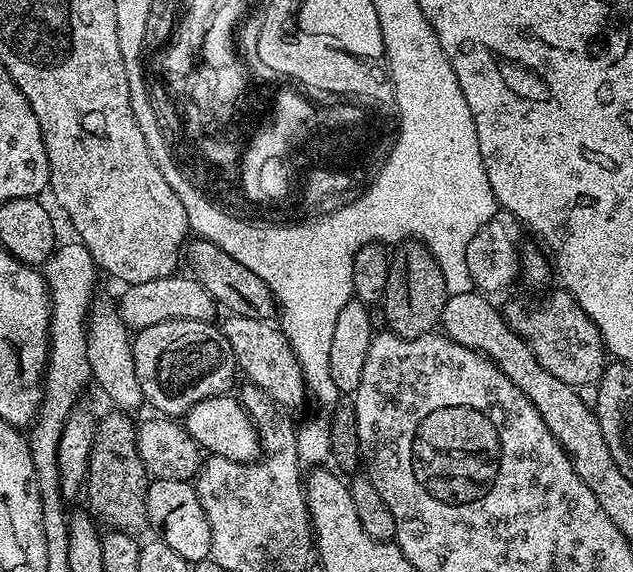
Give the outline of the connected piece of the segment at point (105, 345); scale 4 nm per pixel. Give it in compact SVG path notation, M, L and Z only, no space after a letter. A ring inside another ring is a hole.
M95 298L90 304L90 314L86 316L86 344L88 345L88 365L90 366L90 378L98 387L114 402L113 406L123 413L134 413L138 406L143 406L142 390L140 389L140 377L136 377L136 365L134 364L134 344L132 332L124 325L120 317L115 300Z

